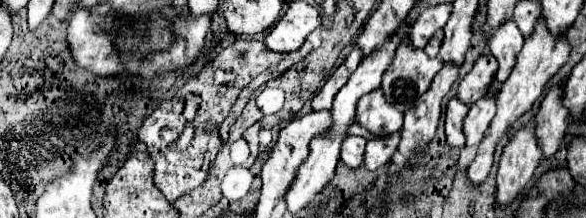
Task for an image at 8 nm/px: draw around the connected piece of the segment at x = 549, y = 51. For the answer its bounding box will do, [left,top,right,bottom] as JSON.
[466,19,570,187]

